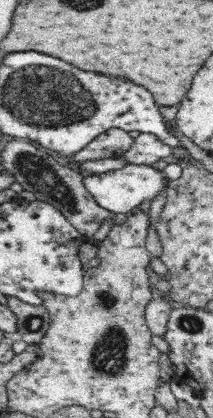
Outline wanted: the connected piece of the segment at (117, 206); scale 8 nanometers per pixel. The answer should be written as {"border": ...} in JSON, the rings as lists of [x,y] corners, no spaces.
{"border":[[[128,163],[125,167],[115,169],[115,171],[84,177],[83,183],[101,208],[113,214],[126,214],[144,201],[152,202],[161,191],[166,189],[169,180],[165,177],[163,170],[155,170],[150,165]]]}

